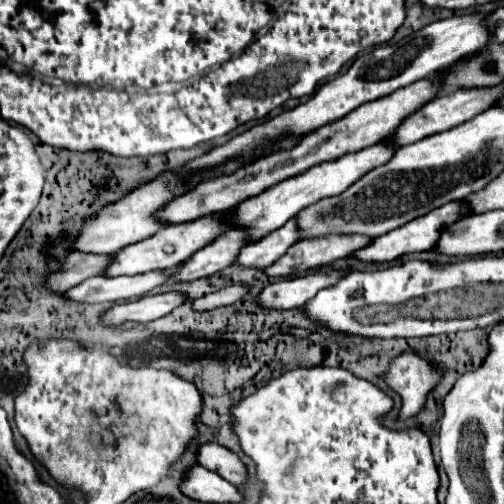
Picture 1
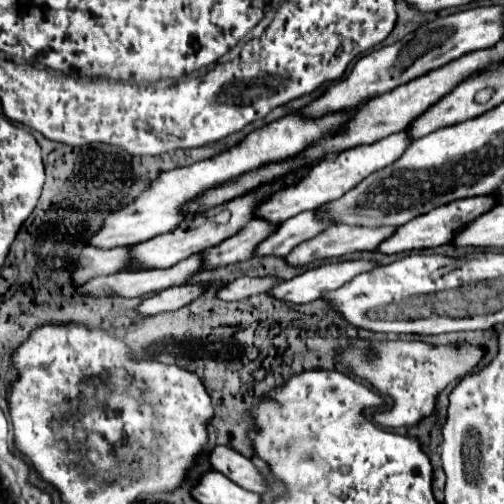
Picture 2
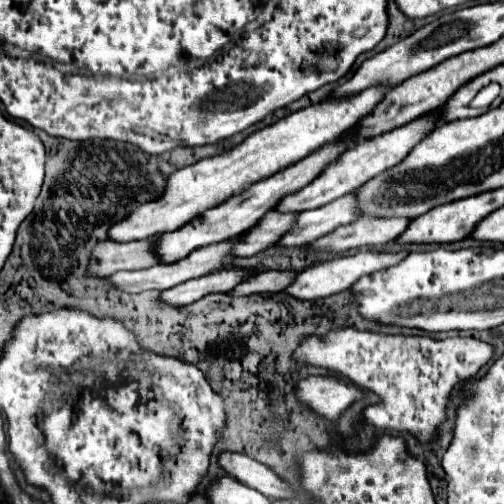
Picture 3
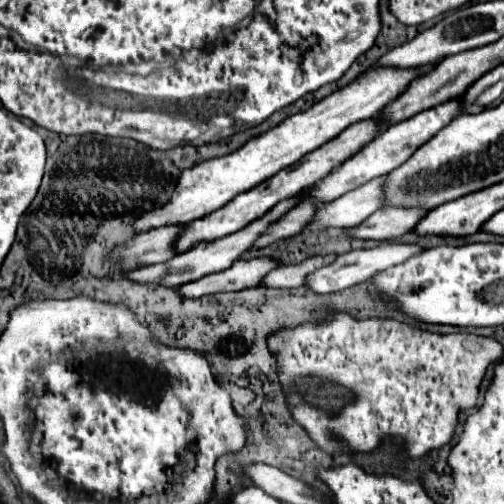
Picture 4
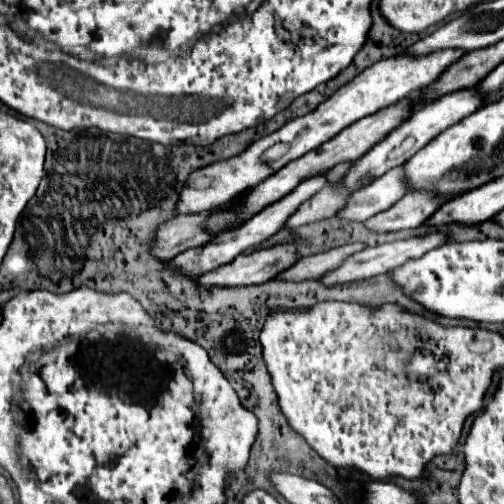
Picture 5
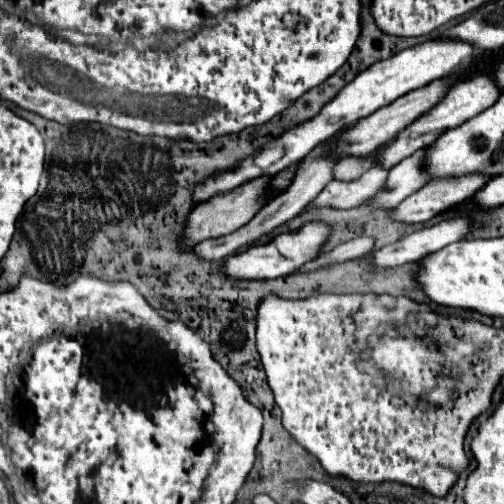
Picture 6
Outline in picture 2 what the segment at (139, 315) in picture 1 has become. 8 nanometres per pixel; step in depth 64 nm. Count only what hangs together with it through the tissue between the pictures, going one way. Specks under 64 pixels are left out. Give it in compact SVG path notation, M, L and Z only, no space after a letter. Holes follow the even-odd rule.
M184 284L184 286L172 286L162 292L156 292L148 298L142 298L142 302L136 306L136 312L140 316L156 316L160 312L172 312L186 304L190 304L194 298L198 298L204 292L204 286L196 284Z

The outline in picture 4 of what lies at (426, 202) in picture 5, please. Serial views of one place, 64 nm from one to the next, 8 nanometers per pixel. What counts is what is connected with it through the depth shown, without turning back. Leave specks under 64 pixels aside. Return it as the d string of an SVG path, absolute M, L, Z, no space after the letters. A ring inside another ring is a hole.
M386 208L376 210L368 220L362 224L348 228L346 238L358 238L358 240L378 240L378 242L390 242L398 240L402 234L410 232L420 218L424 218L424 210L418 208Z

